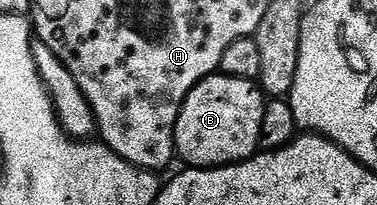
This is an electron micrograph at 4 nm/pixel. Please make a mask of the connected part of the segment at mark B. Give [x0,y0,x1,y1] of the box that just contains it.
[174,73,268,168]

